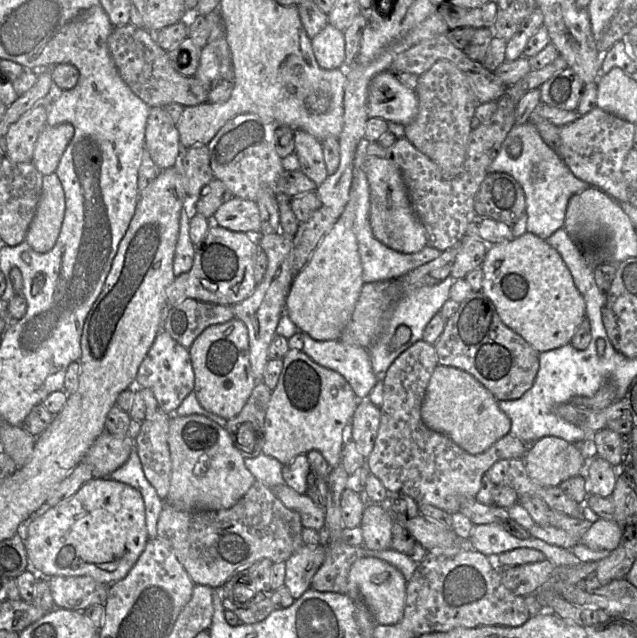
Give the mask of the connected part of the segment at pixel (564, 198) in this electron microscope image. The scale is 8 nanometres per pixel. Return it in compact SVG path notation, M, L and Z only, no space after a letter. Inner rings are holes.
M531 121L515 124L511 128L486 171L487 174L506 173L521 185L526 198L526 232L544 240L547 240L557 230L564 228L570 198L590 186L573 175L560 154L543 141L535 124ZM514 139L520 139L522 142L521 155L516 159L511 158L508 154L508 147Z

